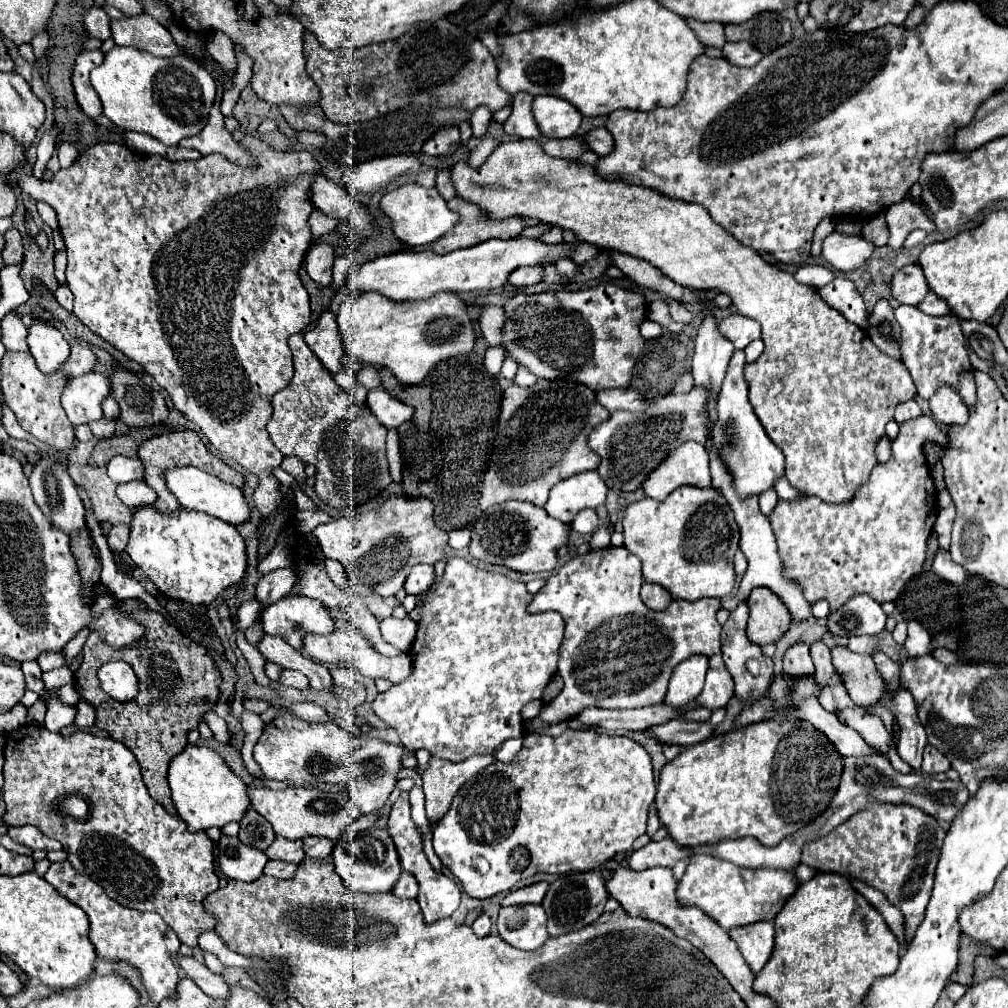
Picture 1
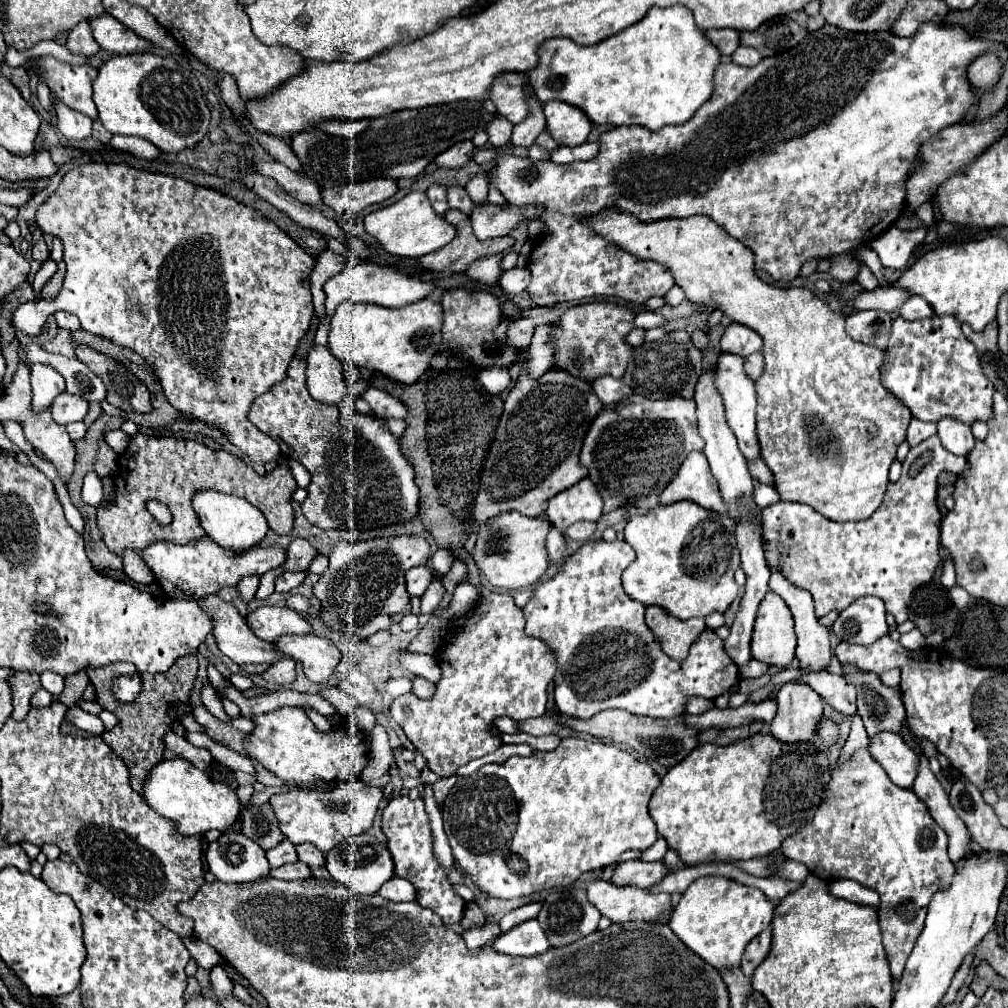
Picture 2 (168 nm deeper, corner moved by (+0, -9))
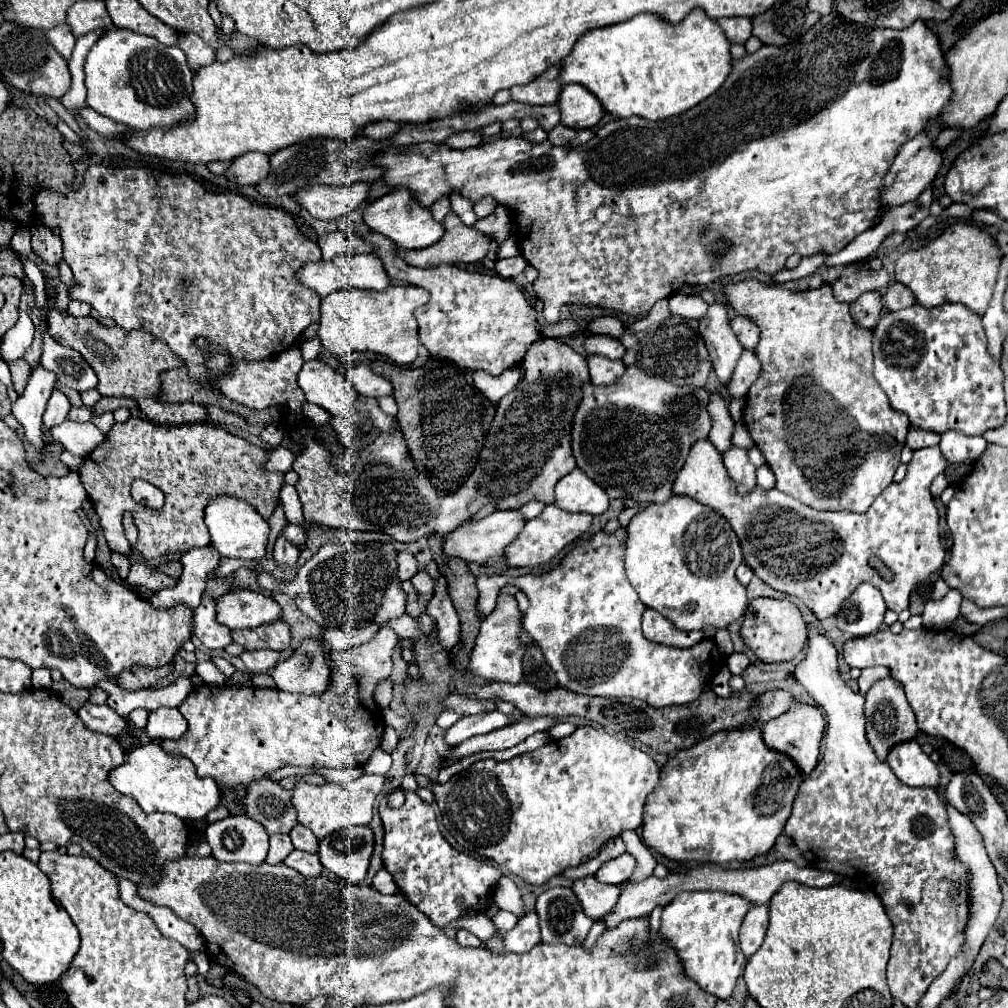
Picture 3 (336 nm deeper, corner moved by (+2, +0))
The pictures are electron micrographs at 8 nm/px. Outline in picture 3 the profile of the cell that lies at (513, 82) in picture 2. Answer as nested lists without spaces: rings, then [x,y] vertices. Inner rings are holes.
[[[561,64],[549,68],[537,80],[533,80],[533,84],[513,86],[511,98],[515,102],[527,102],[527,104],[557,104],[561,92],[559,74],[561,74]]]

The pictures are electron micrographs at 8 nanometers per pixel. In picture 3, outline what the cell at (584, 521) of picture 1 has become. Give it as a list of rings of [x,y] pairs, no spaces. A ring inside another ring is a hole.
[[[555,504],[545,506],[545,510],[533,518],[527,520],[525,528],[521,530],[521,534],[517,536],[517,540],[513,540],[507,548],[505,548],[505,566],[507,568],[535,568],[535,566],[543,566],[547,562],[551,562],[565,546],[573,544],[579,536],[583,536],[589,528],[591,528],[591,514],[569,514],[561,508],[557,508]]]

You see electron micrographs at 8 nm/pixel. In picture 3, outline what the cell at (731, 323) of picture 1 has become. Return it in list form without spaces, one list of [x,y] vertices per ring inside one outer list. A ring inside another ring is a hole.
[[[735,316],[731,320],[731,328],[733,328],[735,336],[739,338],[739,342],[741,342],[741,346],[745,350],[753,350],[757,346],[757,342],[759,342],[759,328],[749,318]]]

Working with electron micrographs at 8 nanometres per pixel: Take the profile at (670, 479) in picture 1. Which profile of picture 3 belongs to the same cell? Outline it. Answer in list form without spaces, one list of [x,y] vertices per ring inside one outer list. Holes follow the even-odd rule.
[[[701,440],[693,444],[685,466],[681,468],[673,484],[673,494],[689,496],[725,516],[739,538],[743,562],[771,588],[799,598],[819,620],[835,616],[843,600],[849,598],[863,582],[871,582],[875,588],[879,588],[883,592],[887,608],[899,614],[909,608],[911,590],[945,564],[945,550],[939,540],[939,513],[929,492],[933,478],[943,470],[945,460],[941,460],[939,448],[917,450],[913,452],[913,460],[909,462],[905,480],[901,480],[899,484],[893,482],[865,514],[819,512],[779,492],[777,488],[765,490],[761,486],[755,486],[751,492],[741,496],[737,492],[737,482],[727,474],[717,448],[709,444],[709,440]]]

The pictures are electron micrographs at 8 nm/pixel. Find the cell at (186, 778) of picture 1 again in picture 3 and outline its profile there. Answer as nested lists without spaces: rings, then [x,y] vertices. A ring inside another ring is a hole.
[[[157,742],[141,744],[125,754],[125,762],[109,772],[111,786],[137,800],[137,804],[149,812],[169,812],[181,820],[205,818],[221,800],[221,792],[211,778],[199,778],[193,774],[193,764],[183,756],[169,756]]]

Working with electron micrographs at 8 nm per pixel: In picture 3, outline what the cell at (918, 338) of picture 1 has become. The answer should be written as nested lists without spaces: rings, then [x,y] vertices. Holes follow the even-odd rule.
[[[913,304],[899,312],[887,312],[873,330],[873,356],[875,380],[889,396],[891,406],[907,414],[913,428],[931,430],[937,434],[959,430],[967,436],[983,436],[987,430],[995,430],[1005,424],[1007,406],[1001,360],[987,352],[987,336],[981,324],[981,316],[963,304],[945,304],[937,308]]]

